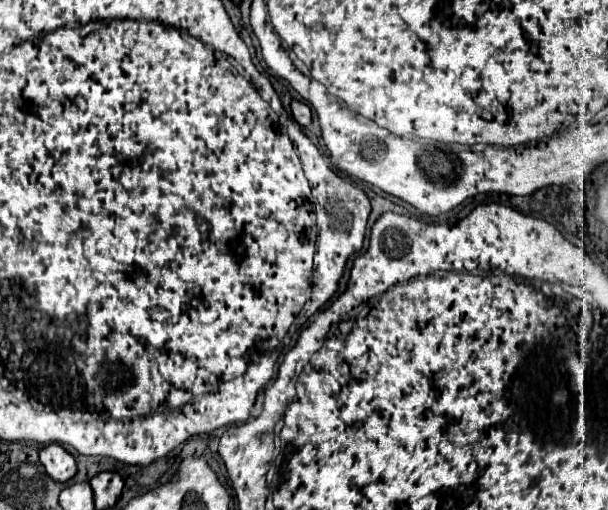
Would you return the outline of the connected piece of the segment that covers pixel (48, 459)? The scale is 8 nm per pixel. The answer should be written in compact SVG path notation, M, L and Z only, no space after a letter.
M48 445L40 449L40 461L46 473L54 481L70 481L76 475L76 461L74 457L60 445Z

